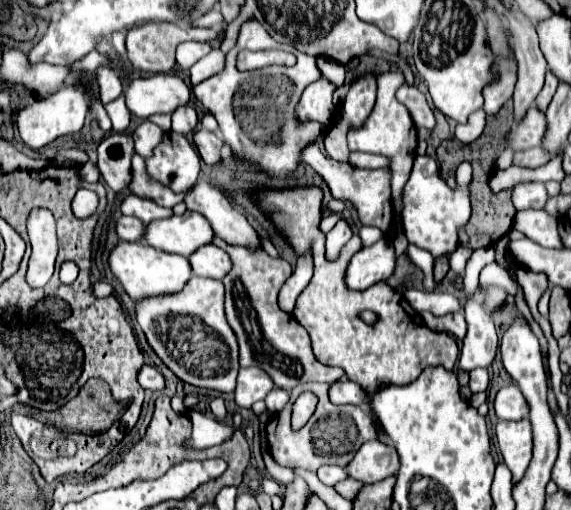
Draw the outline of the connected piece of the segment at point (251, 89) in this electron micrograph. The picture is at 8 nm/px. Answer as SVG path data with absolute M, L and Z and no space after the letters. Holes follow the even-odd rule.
M250 20L241 26L236 46L232 48L232 52L226 54L226 68L220 74L196 84L192 88L192 92L198 98L198 102L206 110L210 110L214 114L214 118L218 120L226 144L238 156L258 164L270 176L276 176L280 172L294 170L296 164L300 162L300 150L308 142L312 142L312 138L318 138L324 130L322 124L316 124L316 122L298 124L298 120L294 118L294 108L296 108L304 88L316 80L320 80L320 76L322 74L316 68L314 56L302 54L302 52L294 50L292 46L278 44L256 20ZM270 48L292 52L298 58L296 66L292 66L292 68L268 66L268 68L252 70L252 72L238 72L236 70L238 52L242 50L270 50ZM240 118L246 118L246 128L242 126Z

